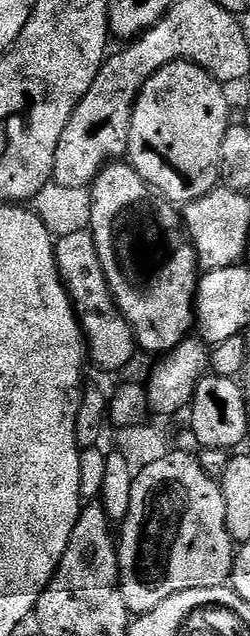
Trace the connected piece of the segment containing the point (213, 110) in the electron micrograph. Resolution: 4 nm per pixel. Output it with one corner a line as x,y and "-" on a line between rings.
190,61
164,65
143,87
131,119
128,164
166,201
188,203
218,188
219,147
231,124
222,82

